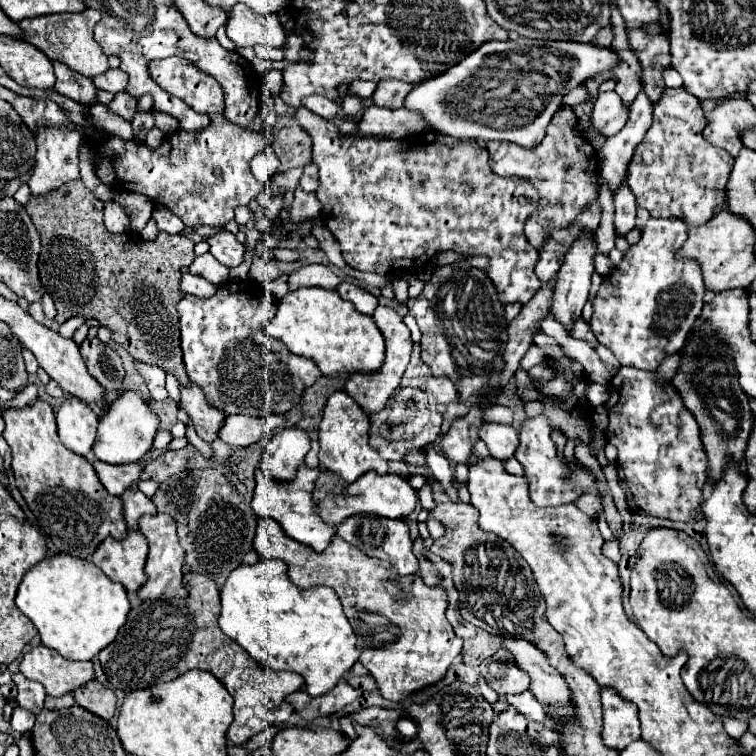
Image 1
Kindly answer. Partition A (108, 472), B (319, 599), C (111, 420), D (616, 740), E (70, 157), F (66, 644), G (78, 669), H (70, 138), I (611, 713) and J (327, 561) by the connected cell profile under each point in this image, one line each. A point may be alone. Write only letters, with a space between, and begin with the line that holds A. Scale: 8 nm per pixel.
A
B
C
D I
E H
F
G
J

